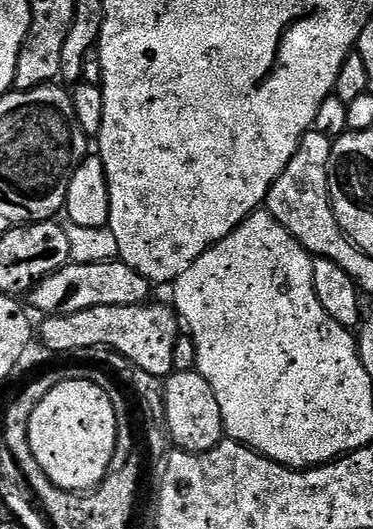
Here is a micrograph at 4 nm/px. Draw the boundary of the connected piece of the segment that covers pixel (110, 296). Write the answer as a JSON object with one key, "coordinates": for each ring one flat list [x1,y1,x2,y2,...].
{"coordinates":[[113,260,102,263,76,263,62,270,57,270,52,276,48,276,39,286,34,287,28,295,31,307,43,310,43,315,71,314,72,312,84,312,88,308,128,308,140,306,147,301,146,298,152,290,152,283,140,272,128,268,121,260]]}

